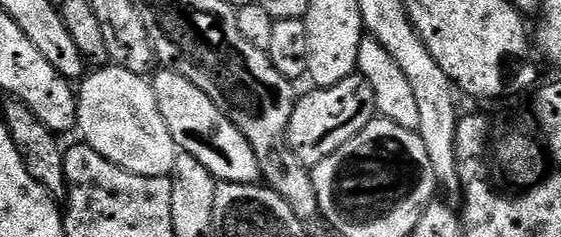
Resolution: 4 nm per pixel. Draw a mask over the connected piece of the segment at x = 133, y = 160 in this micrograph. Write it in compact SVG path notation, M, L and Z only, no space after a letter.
M106 65L80 80L77 96L77 125L81 131L80 138L95 153L99 153L115 166L127 169L143 177L172 176L173 166L179 154L176 141L171 137L171 129L167 129L167 121L163 121L163 113L159 113L159 101L155 101L152 82L144 75L136 75L122 67Z

